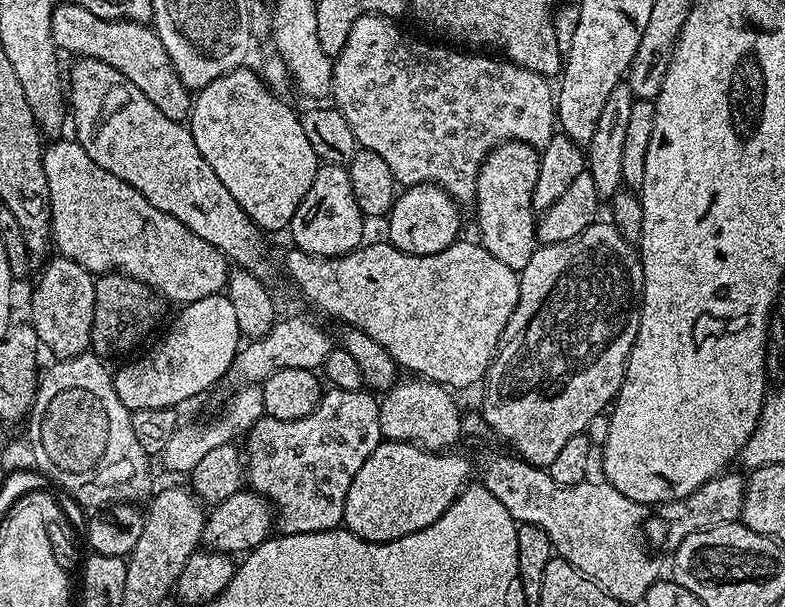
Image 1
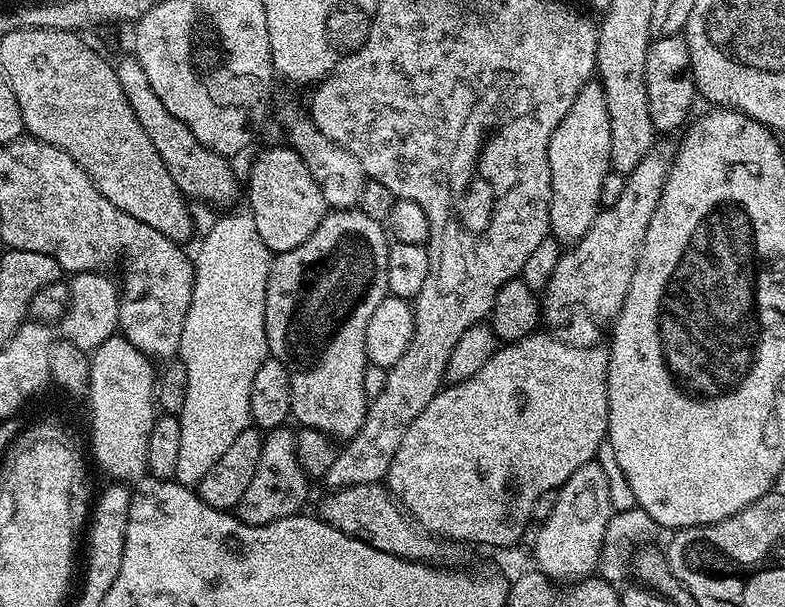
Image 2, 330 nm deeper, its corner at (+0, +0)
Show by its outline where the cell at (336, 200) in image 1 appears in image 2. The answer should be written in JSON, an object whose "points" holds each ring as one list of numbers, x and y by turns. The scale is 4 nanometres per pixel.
{"points":[[359,207,337,208,325,211,322,222,318,222,314,232,300,246,289,252,279,253,271,261,268,270,268,285,266,286,266,314,264,315,268,350,275,359,281,360,288,368,290,390,292,391,291,419,297,420,301,429,311,428,314,431,324,432,329,438,337,436,340,442,347,442,358,434,358,430,364,424,370,403,362,386,362,374,366,363,364,331,366,330,366,322,370,322,370,314,374,314,374,310,378,310,378,306,383,302,385,296,389,295,388,275,386,274,389,247,390,240,386,235,385,225,381,221,370,218,366,213,360,211]]}

